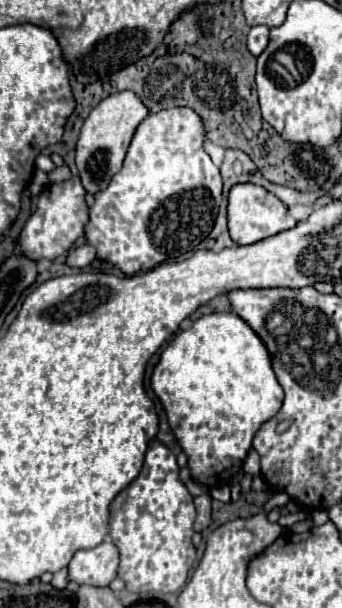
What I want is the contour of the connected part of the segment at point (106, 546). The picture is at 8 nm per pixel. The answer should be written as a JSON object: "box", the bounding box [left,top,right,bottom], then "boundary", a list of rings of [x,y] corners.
{"box":[67,540,119,586],"boundary":[[[111,540],[101,542],[91,550],[79,550],[67,566],[67,576],[71,582],[89,586],[109,586],[117,576],[119,552]]]}

